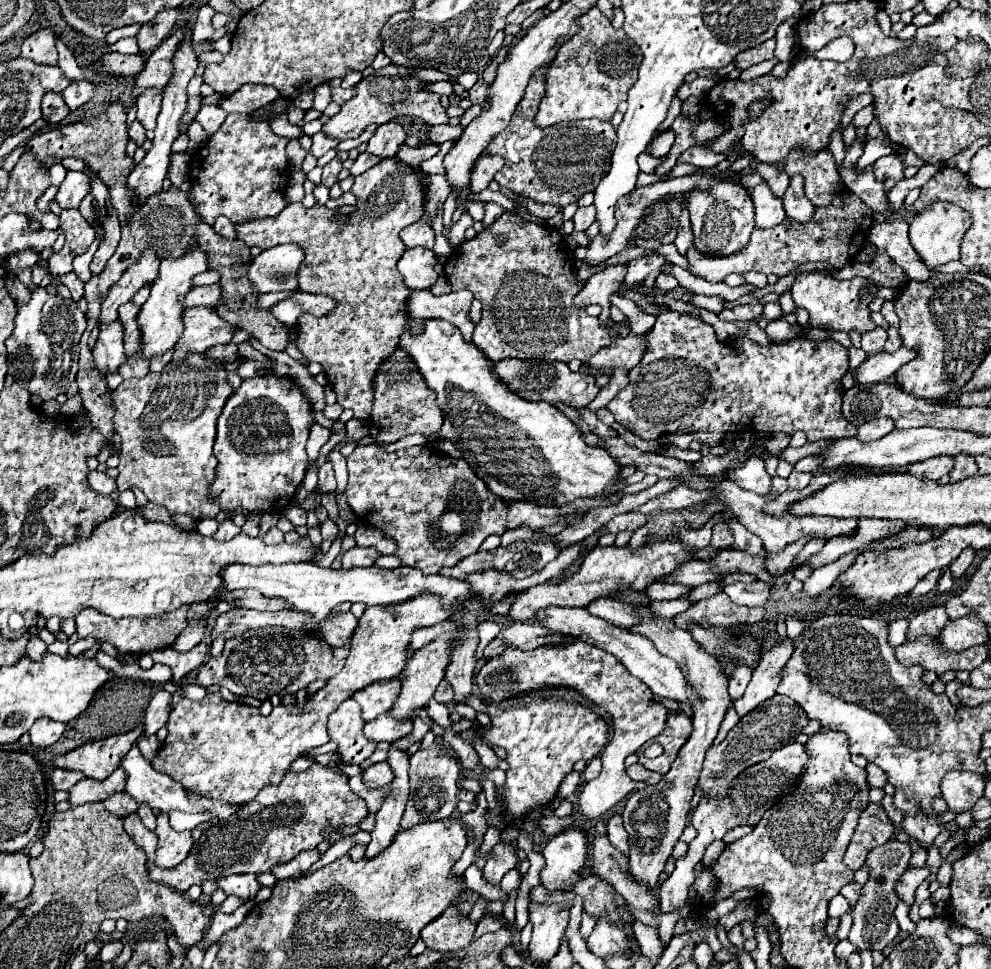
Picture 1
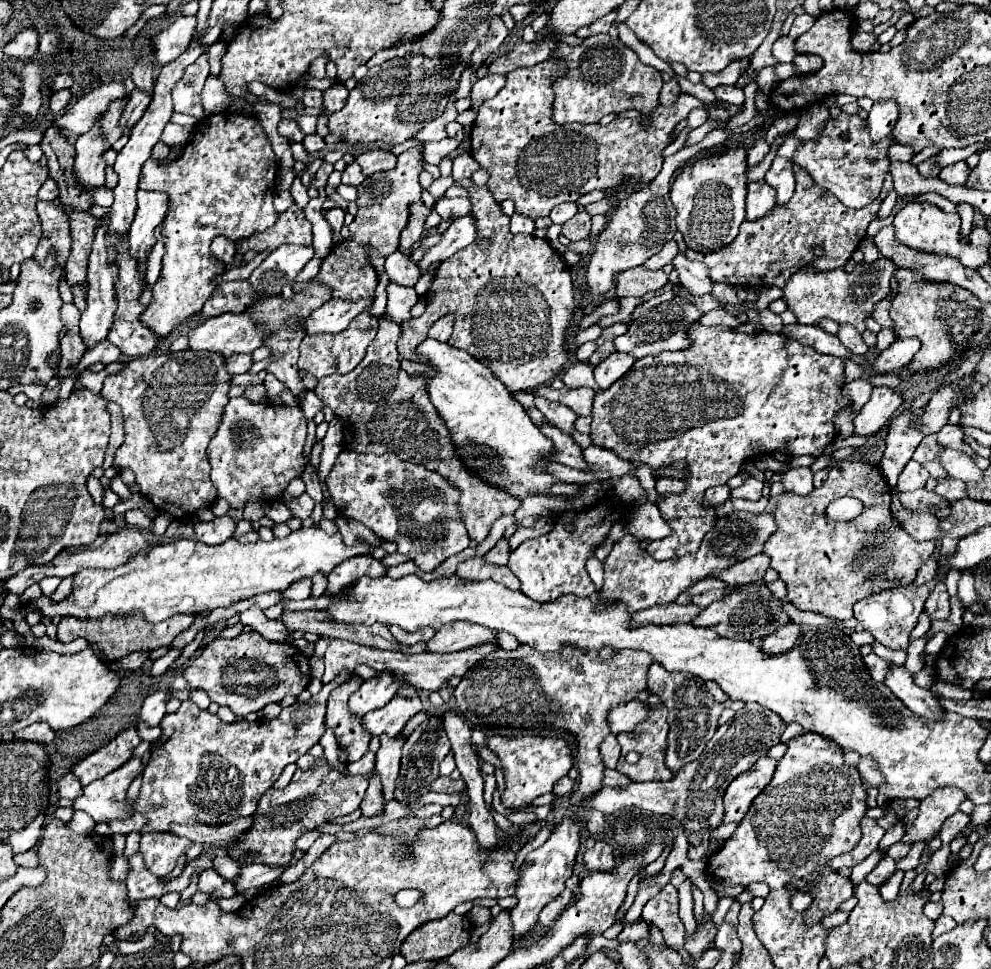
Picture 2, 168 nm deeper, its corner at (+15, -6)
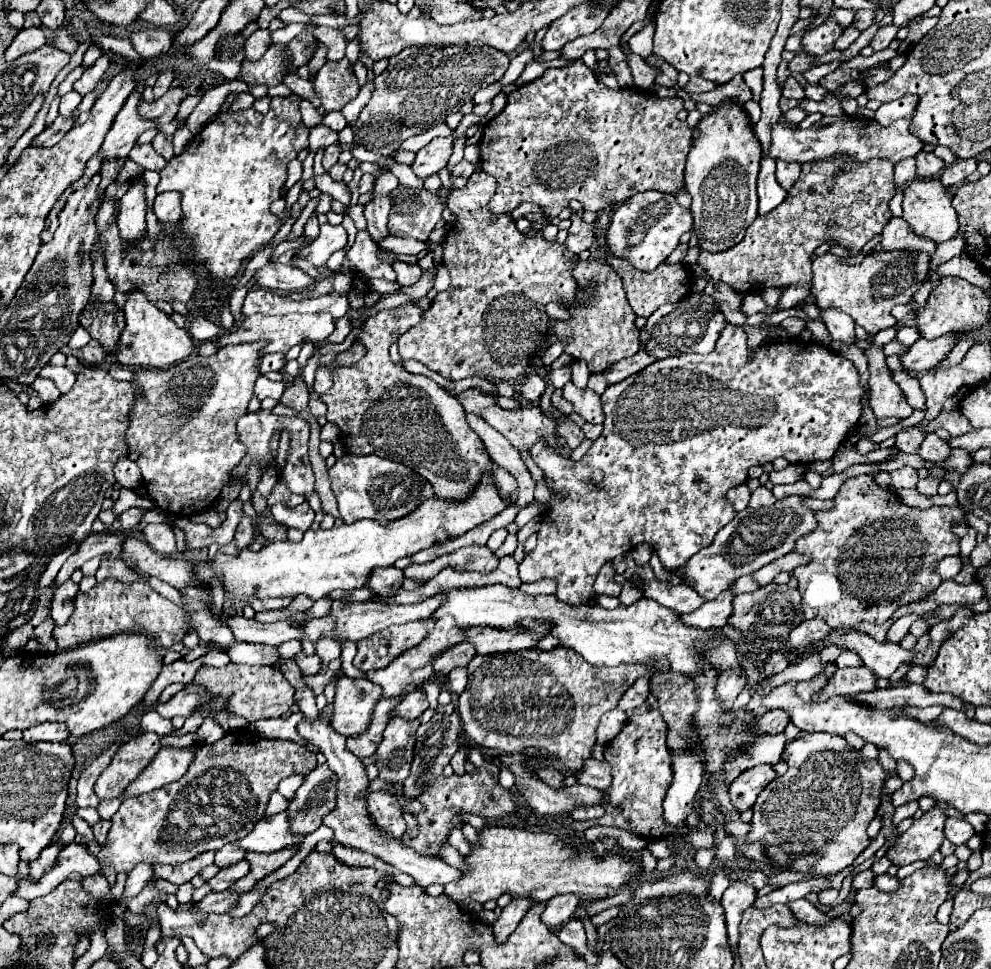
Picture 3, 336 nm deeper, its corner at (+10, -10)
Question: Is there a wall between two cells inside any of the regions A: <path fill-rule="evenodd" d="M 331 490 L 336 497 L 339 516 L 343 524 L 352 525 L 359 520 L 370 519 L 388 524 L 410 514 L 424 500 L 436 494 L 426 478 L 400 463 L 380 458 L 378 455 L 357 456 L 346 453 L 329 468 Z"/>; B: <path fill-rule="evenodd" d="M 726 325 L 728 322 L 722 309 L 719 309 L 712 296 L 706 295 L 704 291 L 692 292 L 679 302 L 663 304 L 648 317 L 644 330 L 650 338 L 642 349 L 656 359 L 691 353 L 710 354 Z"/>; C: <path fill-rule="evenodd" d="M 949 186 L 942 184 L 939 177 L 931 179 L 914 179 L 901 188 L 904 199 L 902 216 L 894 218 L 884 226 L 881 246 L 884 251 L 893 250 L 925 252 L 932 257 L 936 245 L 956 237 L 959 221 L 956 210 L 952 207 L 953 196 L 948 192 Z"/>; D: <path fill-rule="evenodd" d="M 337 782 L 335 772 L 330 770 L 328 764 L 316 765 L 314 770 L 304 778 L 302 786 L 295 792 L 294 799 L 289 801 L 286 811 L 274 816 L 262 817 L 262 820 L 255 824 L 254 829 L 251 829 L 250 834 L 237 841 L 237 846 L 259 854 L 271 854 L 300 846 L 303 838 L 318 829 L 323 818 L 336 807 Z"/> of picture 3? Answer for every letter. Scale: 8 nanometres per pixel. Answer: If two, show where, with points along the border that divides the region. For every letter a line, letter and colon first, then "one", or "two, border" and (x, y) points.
A: one
B: one
C: two, border (900, 217), (916, 233), (930, 238), (936, 244)
D: two, border (286, 811), (290, 830), (304, 836)

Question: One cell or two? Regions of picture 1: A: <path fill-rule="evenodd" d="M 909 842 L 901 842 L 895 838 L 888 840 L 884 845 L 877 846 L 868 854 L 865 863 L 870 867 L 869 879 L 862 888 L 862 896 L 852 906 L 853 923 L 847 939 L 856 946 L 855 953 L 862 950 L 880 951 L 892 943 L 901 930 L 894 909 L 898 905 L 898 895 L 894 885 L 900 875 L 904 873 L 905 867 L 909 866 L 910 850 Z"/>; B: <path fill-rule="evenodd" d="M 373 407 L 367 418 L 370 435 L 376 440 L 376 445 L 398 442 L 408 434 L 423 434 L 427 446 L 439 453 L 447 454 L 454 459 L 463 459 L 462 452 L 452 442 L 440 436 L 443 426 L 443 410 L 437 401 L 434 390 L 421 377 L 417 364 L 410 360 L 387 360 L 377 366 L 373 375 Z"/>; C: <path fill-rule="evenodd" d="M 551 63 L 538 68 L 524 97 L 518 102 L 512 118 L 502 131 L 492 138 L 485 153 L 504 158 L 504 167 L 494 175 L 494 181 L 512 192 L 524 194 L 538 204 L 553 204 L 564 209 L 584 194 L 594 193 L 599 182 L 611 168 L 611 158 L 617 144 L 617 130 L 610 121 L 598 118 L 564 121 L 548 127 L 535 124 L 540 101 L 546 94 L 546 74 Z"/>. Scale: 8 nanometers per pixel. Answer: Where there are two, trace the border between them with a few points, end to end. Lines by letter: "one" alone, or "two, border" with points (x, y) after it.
A: one
B: one
C: one

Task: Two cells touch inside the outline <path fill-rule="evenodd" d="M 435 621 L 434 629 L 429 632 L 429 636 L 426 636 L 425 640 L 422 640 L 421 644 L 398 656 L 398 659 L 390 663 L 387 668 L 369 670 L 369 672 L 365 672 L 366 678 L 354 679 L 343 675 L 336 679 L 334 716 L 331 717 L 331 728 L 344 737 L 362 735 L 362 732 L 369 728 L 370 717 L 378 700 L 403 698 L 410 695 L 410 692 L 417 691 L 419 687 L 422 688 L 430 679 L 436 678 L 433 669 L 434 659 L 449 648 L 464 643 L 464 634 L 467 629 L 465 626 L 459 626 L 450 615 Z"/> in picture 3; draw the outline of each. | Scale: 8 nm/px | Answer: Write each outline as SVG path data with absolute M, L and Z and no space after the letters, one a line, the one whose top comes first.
M446 615L435 621L434 629L429 632L429 636L426 636L425 640L422 640L422 643L418 644L417 647L398 656L398 659L390 663L387 668L365 672L366 679L379 684L379 687L382 688L382 698L403 698L406 695L410 695L410 692L417 691L419 687L422 688L427 681L436 678L436 673L433 669L433 661L436 659L436 656L457 644L465 642L464 634L467 629L465 626L459 626L452 616Z
M340 676L335 683L334 716L331 717L331 728L344 737L362 735L369 728L374 705L382 698L382 688L366 678L349 678Z

